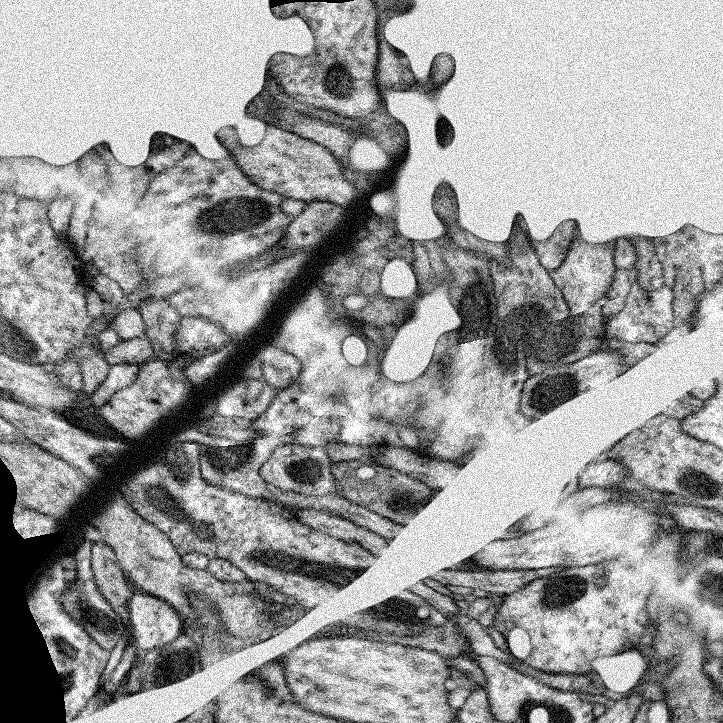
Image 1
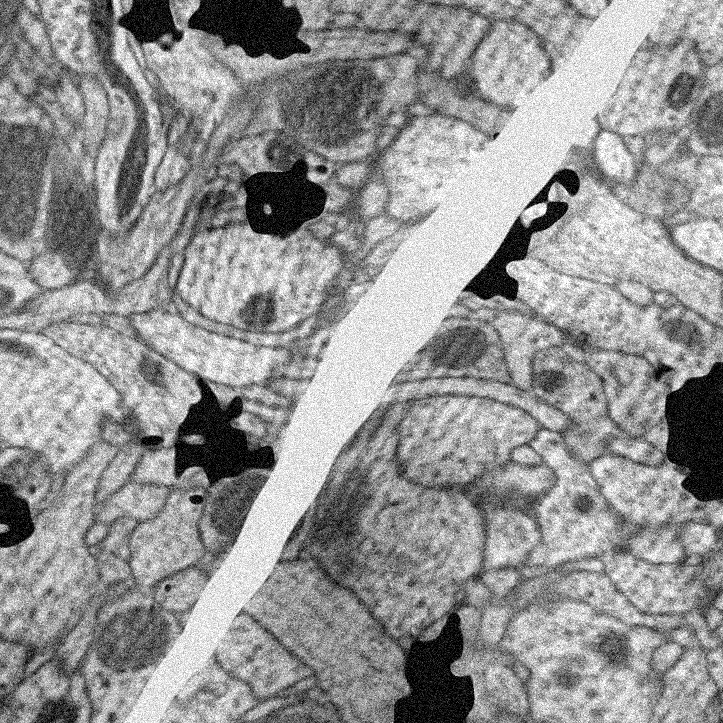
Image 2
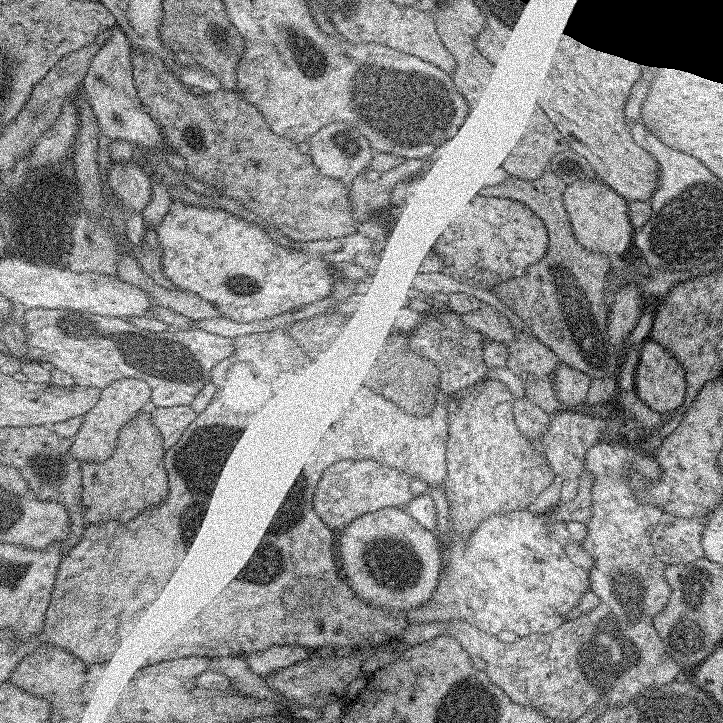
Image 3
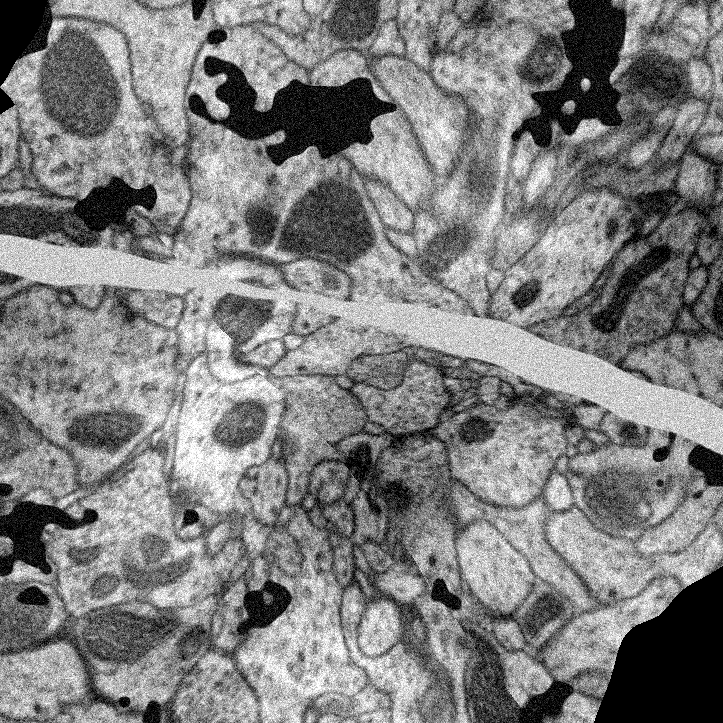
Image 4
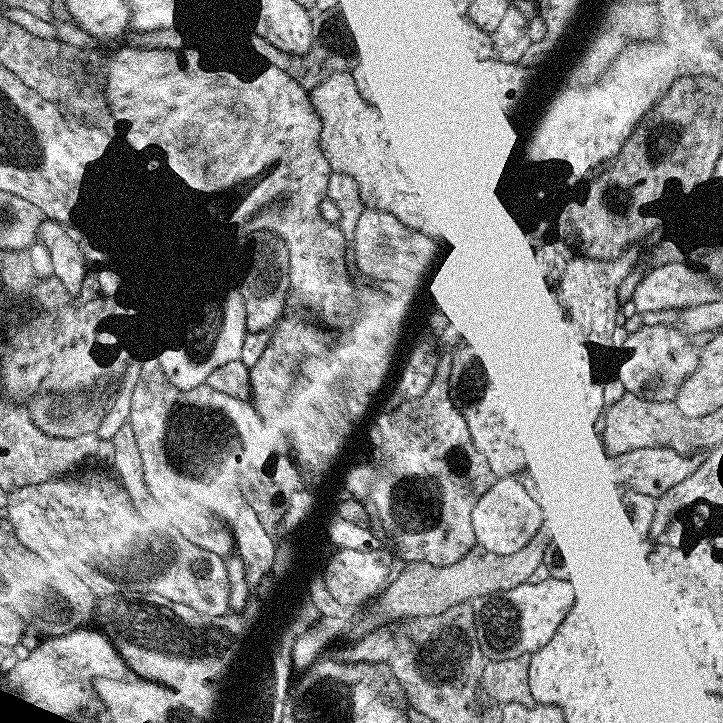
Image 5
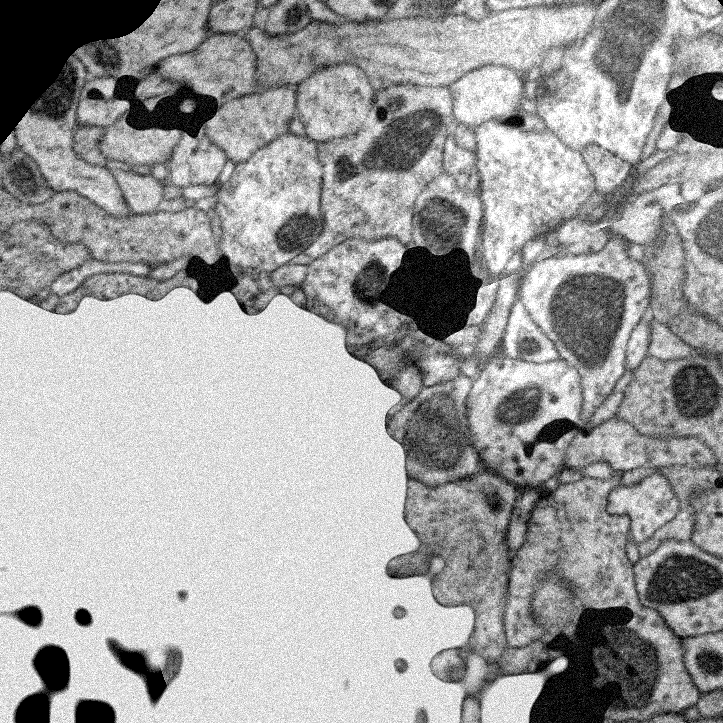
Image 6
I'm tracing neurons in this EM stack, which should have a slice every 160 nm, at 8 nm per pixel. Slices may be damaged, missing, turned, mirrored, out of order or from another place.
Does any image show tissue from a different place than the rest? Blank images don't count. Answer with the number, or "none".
none

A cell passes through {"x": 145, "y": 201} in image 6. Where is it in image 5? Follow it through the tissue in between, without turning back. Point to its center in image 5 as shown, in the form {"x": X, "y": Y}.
{"x": 707, "y": 316}

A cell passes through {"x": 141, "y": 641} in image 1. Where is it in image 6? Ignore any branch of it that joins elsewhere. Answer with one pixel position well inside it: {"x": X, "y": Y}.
{"x": 490, "y": 93}

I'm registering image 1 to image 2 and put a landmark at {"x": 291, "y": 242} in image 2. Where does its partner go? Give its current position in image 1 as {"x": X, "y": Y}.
{"x": 536, "y": 644}

